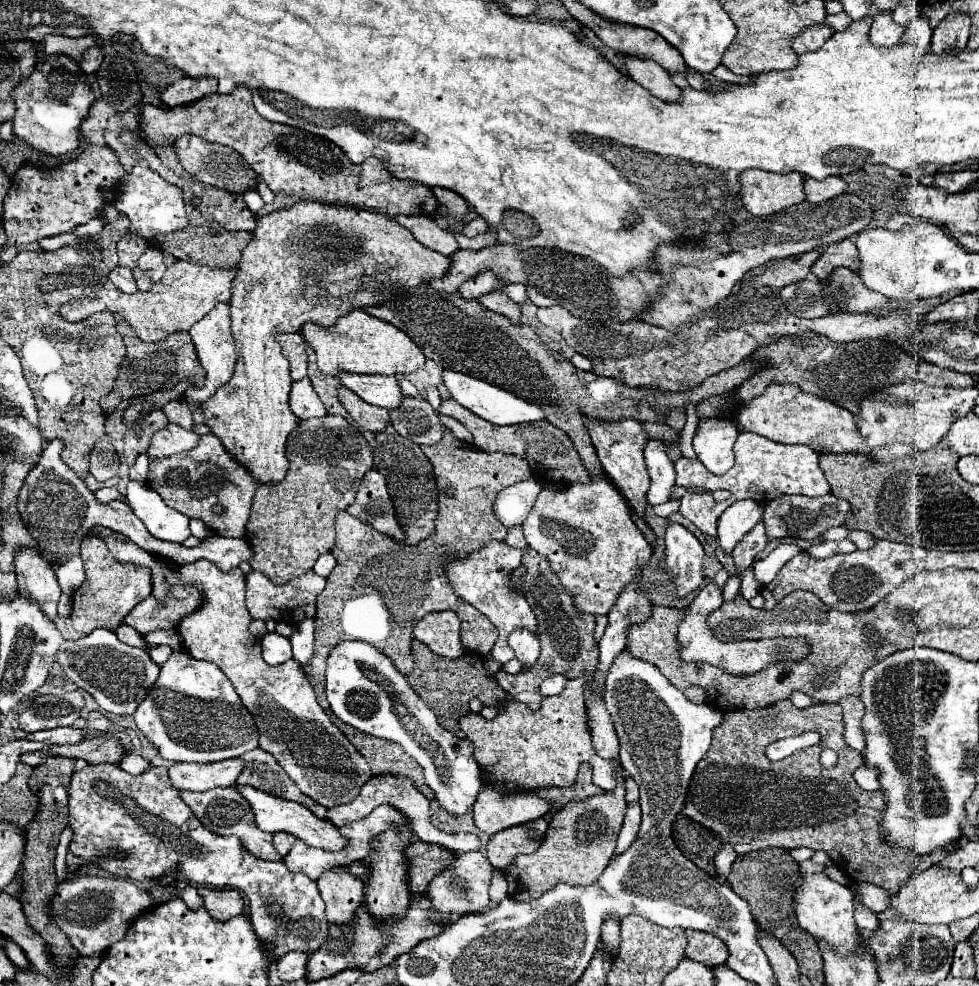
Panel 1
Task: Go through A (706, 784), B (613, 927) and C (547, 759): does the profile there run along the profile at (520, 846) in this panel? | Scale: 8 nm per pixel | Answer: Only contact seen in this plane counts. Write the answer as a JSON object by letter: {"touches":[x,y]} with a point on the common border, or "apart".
{"A":"apart","B":"apart","C":"apart"}

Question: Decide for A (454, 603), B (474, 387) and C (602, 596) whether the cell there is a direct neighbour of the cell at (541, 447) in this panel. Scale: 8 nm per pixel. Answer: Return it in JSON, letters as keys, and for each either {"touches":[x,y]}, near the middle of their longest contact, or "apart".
{"A":{"touches":[507,453]},"B":{"touches":[488,420]},"C":{"touches":[580,481]}}

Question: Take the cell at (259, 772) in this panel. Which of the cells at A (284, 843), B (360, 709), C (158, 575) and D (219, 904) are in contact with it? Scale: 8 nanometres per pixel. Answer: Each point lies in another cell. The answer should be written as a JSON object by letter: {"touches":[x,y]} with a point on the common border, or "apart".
{"A":"apart","B":"apart","C":{"touches":[291,778]},"D":"apart"}

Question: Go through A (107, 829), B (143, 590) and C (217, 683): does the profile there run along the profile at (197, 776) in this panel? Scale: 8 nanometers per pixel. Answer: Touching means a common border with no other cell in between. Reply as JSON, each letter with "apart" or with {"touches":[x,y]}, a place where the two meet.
{"A":{"touches":[171,781]},"B":"apart","C":{"touches":[207,762]}}

